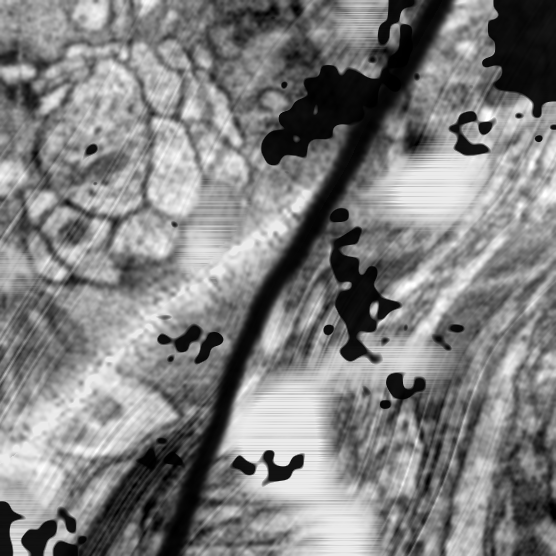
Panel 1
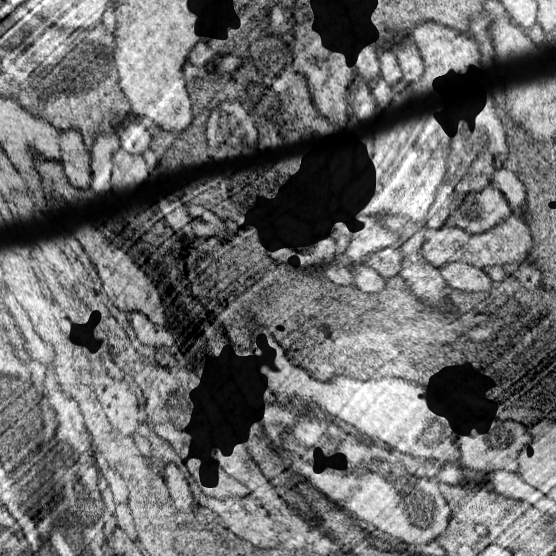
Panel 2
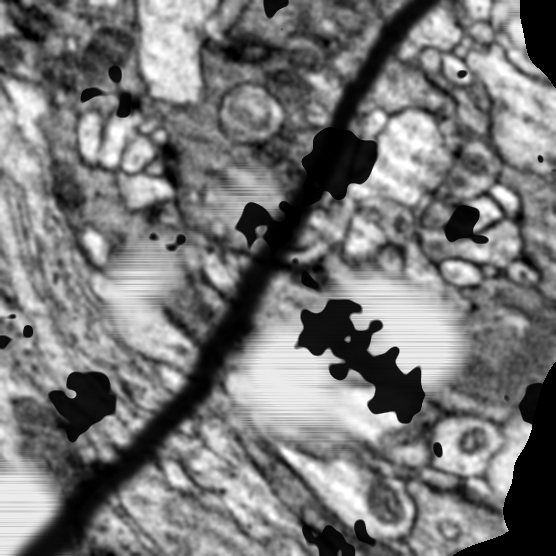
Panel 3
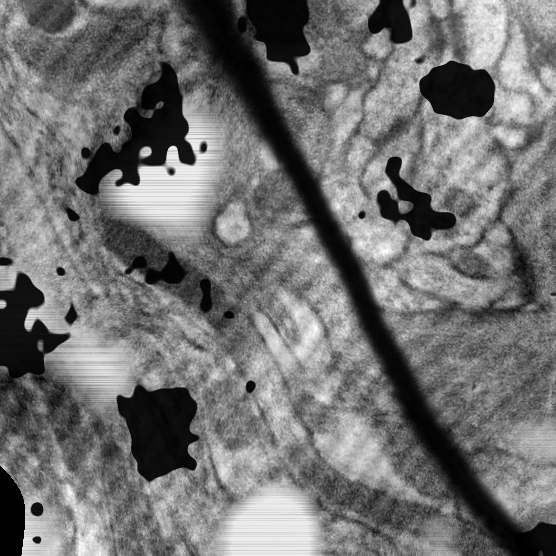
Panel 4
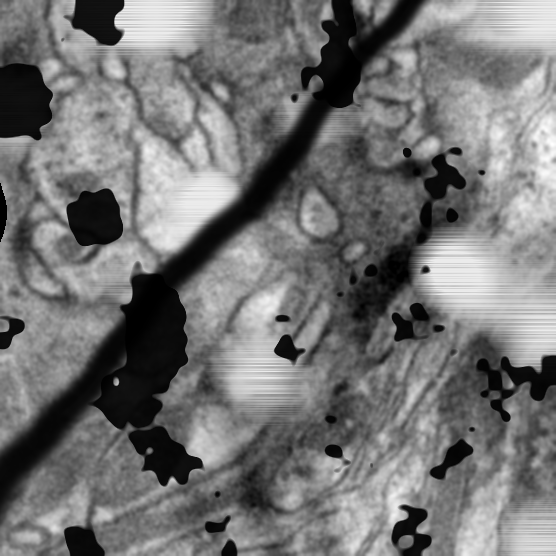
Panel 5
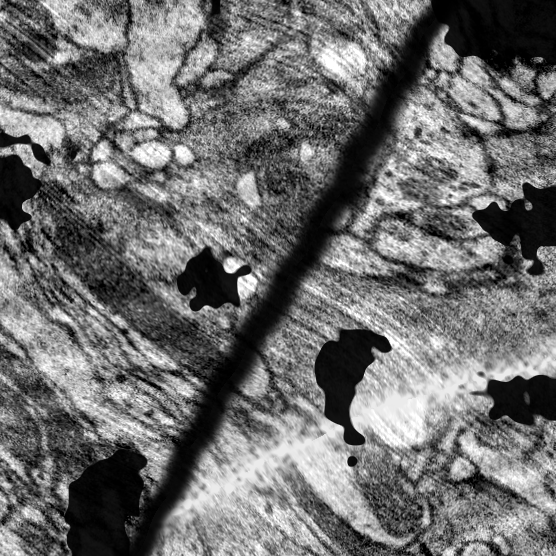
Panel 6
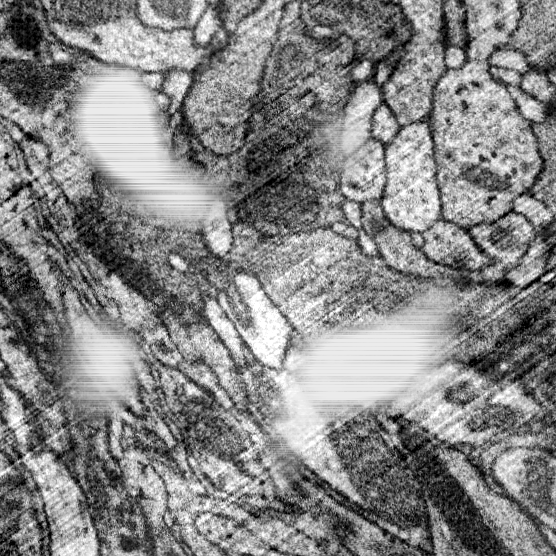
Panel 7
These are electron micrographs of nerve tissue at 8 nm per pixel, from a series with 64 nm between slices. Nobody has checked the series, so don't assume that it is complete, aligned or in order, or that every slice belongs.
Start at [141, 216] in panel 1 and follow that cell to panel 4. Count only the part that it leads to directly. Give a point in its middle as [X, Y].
[433, 274]

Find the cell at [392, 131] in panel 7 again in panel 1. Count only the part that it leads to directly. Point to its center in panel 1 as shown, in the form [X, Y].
[194, 107]

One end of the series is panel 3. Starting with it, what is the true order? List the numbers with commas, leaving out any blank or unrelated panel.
3, 2, 6, 4, 5, 7, 1

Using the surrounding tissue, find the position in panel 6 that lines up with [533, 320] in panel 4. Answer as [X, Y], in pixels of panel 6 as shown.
[509, 295]

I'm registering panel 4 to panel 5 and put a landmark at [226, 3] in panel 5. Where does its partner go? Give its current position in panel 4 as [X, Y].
[332, 4]

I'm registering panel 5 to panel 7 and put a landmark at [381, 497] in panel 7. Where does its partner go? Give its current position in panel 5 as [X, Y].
[144, 475]

